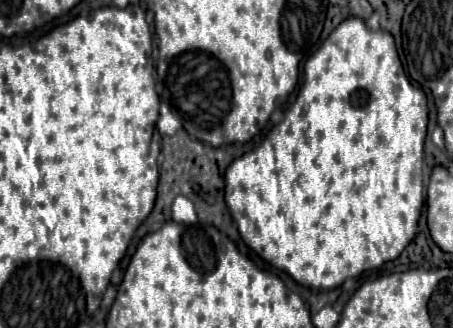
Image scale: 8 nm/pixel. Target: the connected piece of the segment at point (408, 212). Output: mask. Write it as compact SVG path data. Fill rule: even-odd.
M360 18L344 20L320 46L316 54L312 54L304 64L304 84L298 92L296 102L286 110L284 120L274 126L264 142L244 154L242 158L234 160L226 170L226 204L232 218L238 224L238 232L248 248L252 248L262 260L284 270L290 274L298 284L306 288L320 288L320 290L334 290L346 278L356 278L366 270L380 268L382 264L396 260L402 250L414 240L418 230L418 220L424 206L424 138L426 138L426 124L428 124L428 102L426 94L420 88L414 88L402 68L402 62L396 52L396 44L390 32L386 30L368 30Z

